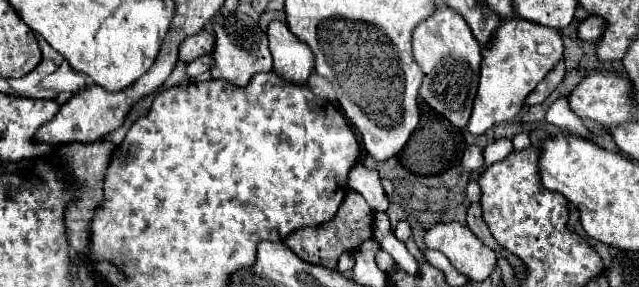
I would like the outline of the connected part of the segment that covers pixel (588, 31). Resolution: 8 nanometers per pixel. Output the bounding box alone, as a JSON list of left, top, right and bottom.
[578,16,606,42]

